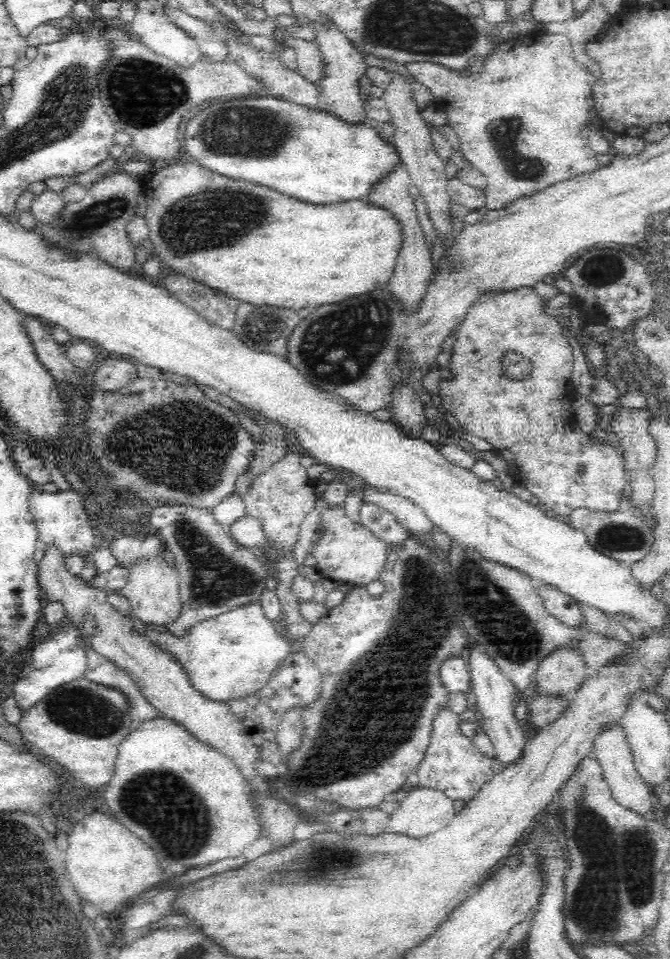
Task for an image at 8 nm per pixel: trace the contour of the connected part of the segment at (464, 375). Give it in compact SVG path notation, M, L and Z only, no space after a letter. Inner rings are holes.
M534 287L519 288L473 304L464 323L454 331L456 341L449 364L452 372L450 378L441 378L438 382L438 398L440 406L460 424L460 437L483 438L492 443L495 453L504 458L512 475L532 492L533 499L568 519L569 514L579 508L619 509L619 499L627 492L629 483L621 452L610 445L593 443L575 428L572 404L577 394L570 380L574 366L573 349L556 319L546 312L542 296ZM507 351L520 352L529 359L531 372L524 380L504 377L501 357Z

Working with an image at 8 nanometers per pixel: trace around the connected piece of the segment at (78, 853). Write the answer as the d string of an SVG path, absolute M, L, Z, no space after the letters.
M90 814L82 822L70 826L68 834L68 854L64 876L72 882L82 900L92 902L98 910L116 910L118 905L132 896L160 884L166 878L156 864L154 852L132 832L128 832L120 822L106 814Z

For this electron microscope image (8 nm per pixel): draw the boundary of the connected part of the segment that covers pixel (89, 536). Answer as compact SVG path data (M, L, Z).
M33 487L28 498L29 511L34 517L41 544L53 542L60 547L65 556L78 550L84 557L92 551L94 529L88 524L88 518L82 501L75 490L56 491L54 493Z

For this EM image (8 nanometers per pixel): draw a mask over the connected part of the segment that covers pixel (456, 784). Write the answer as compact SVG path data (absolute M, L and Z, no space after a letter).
M441 704L432 720L428 746L425 756L417 766L418 788L434 789L449 800L462 800L465 806L473 800L475 794L495 775L492 770L492 761L484 756L460 728L458 715Z

